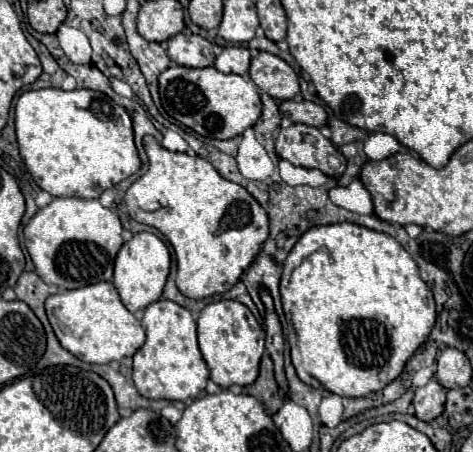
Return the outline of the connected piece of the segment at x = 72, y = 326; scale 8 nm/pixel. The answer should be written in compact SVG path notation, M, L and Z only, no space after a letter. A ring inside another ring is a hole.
M97 282L77 290L63 290L45 302L49 322L65 350L89 364L109 364L133 356L145 342L141 322L123 306L111 282Z

